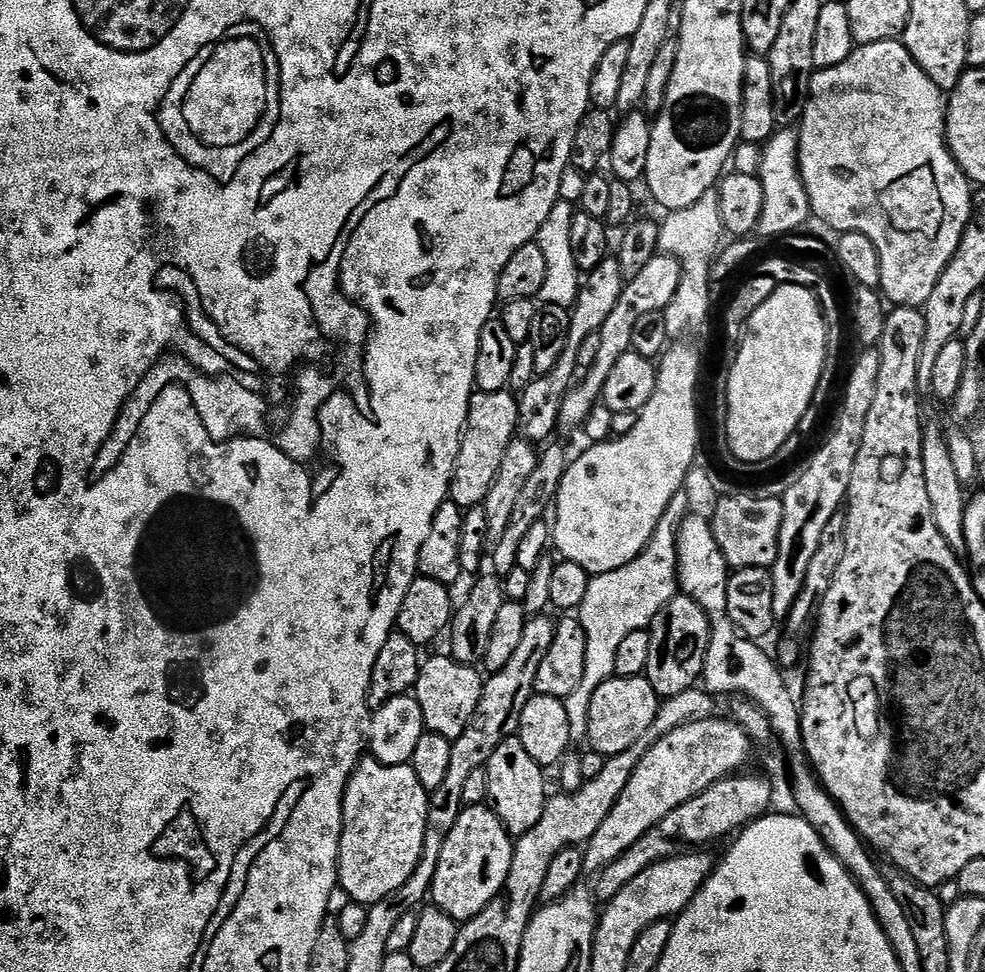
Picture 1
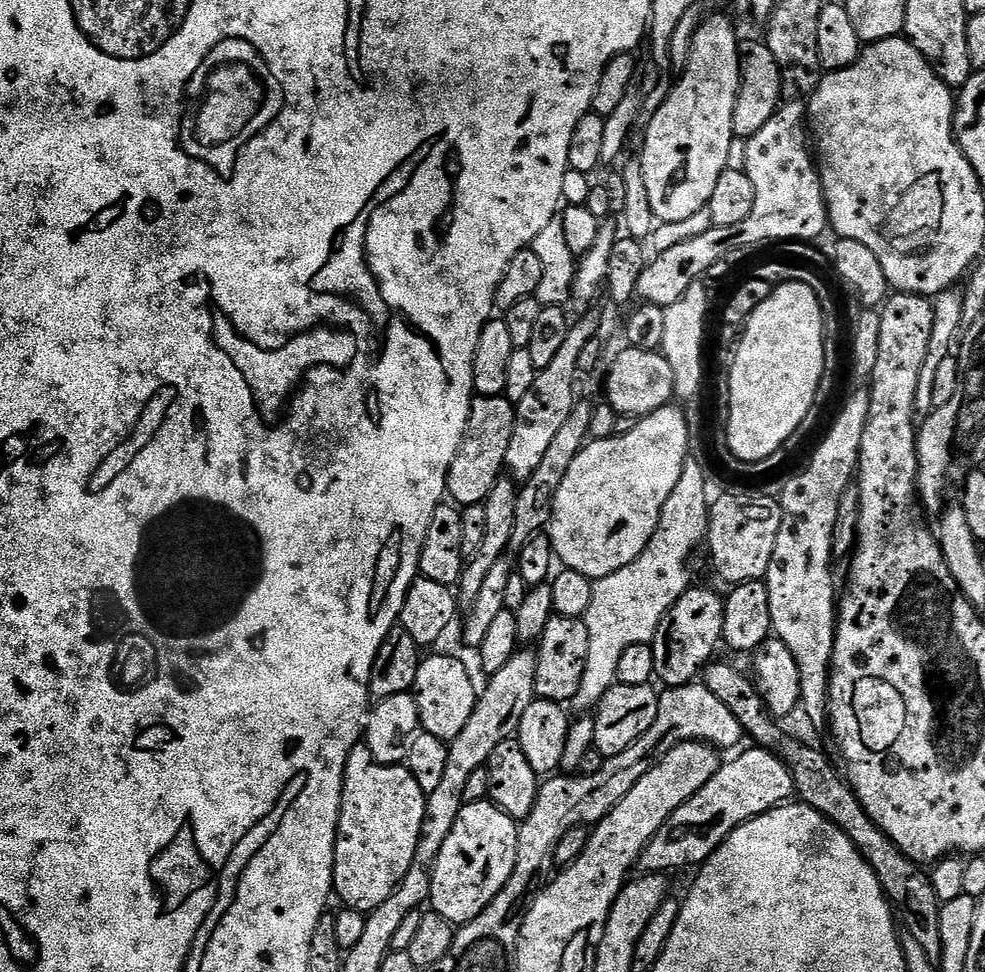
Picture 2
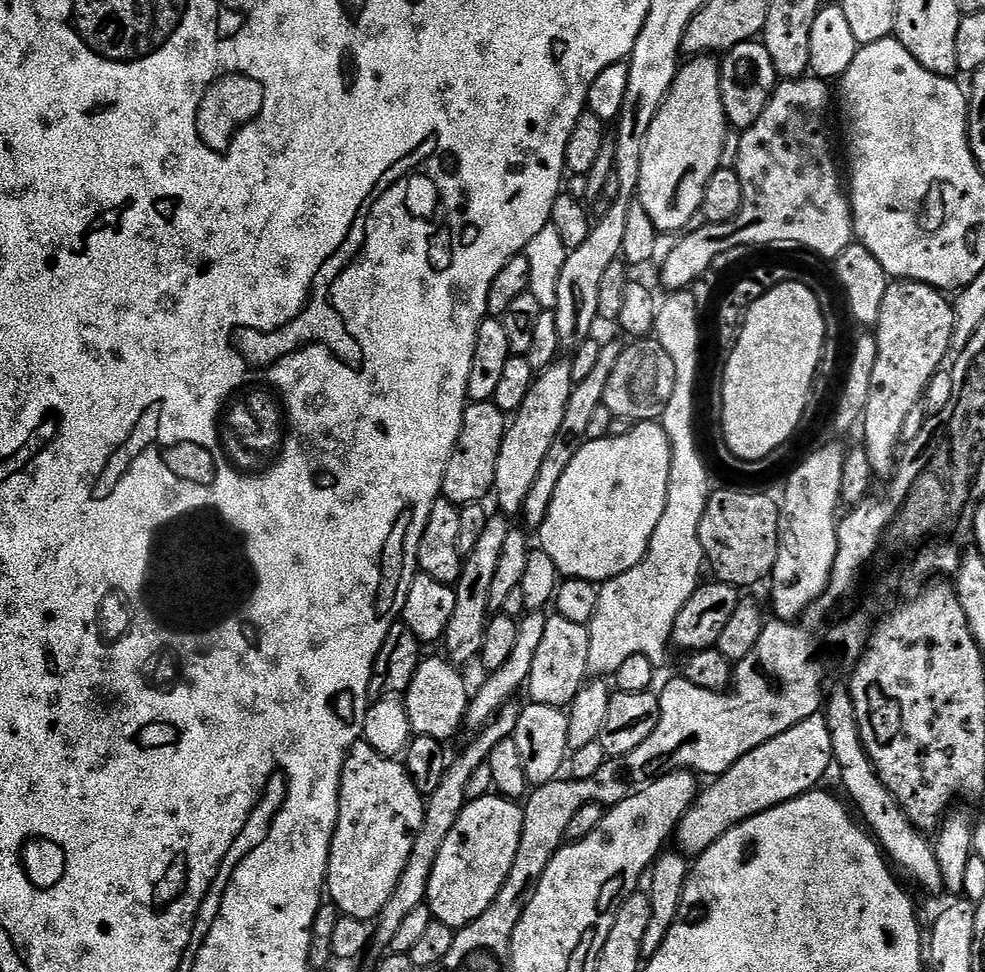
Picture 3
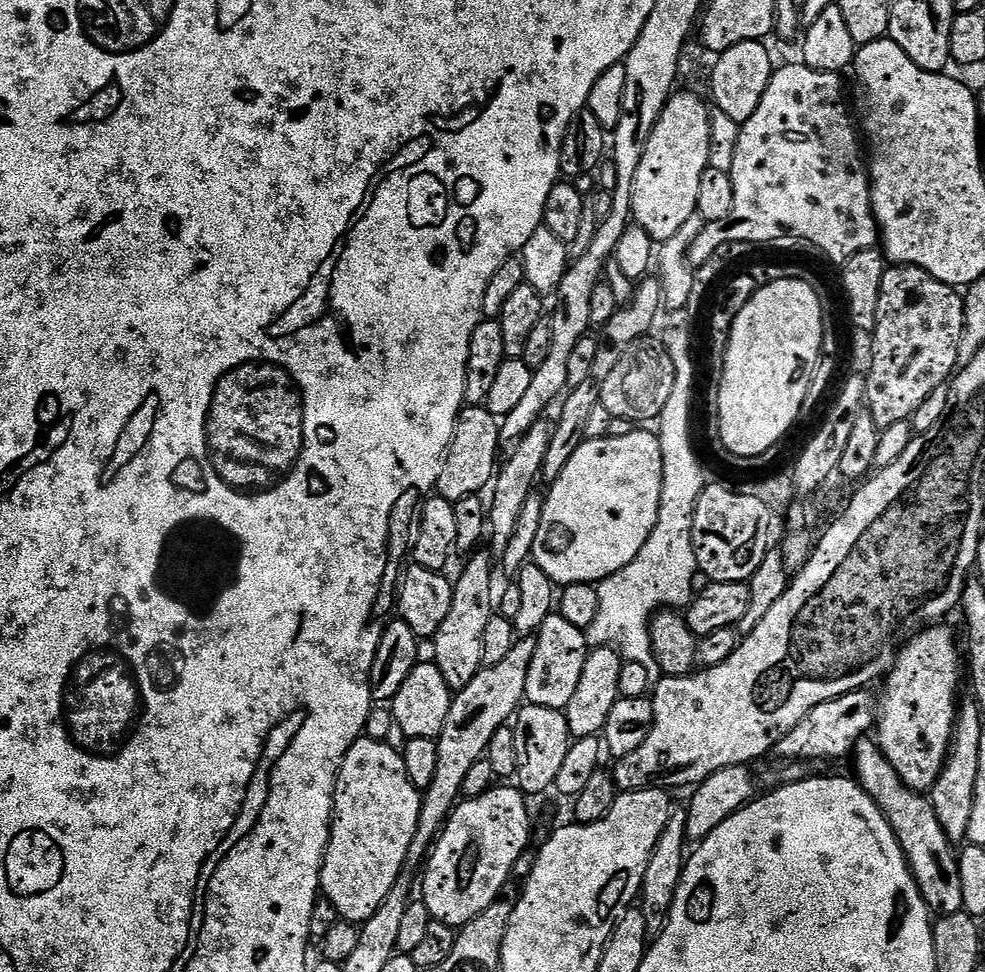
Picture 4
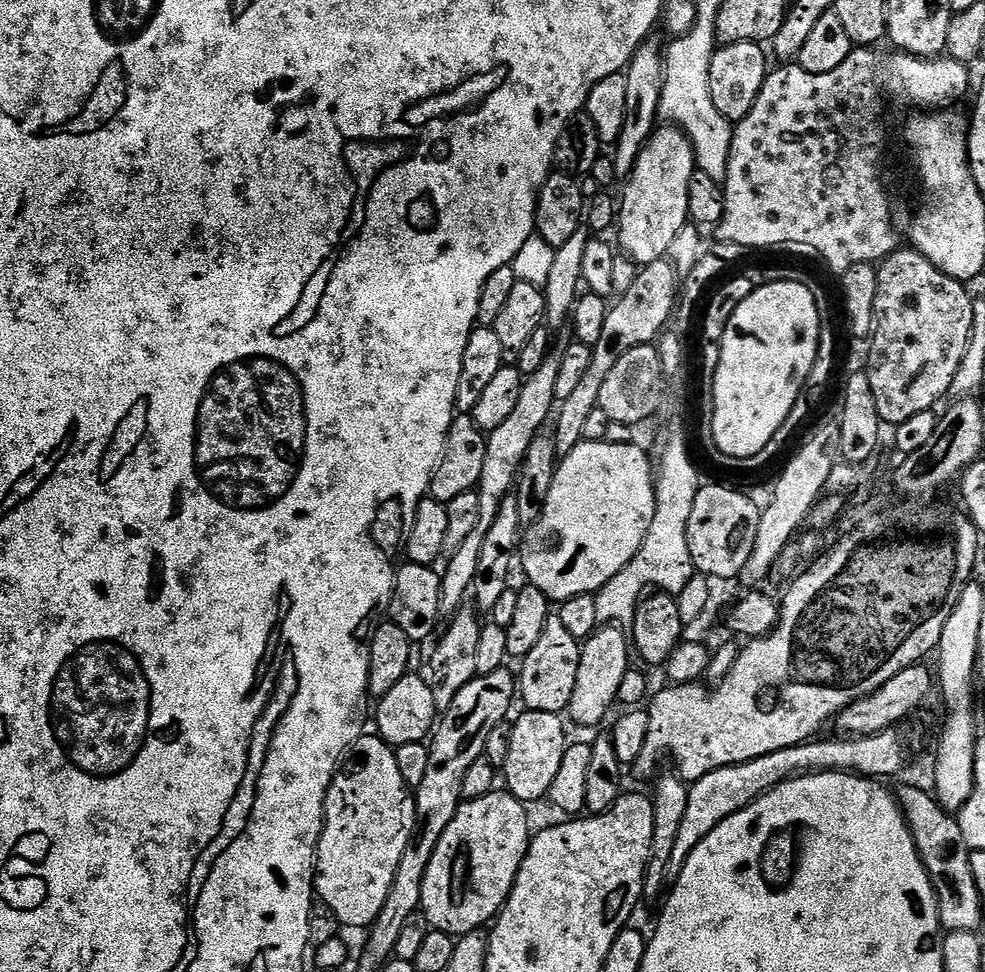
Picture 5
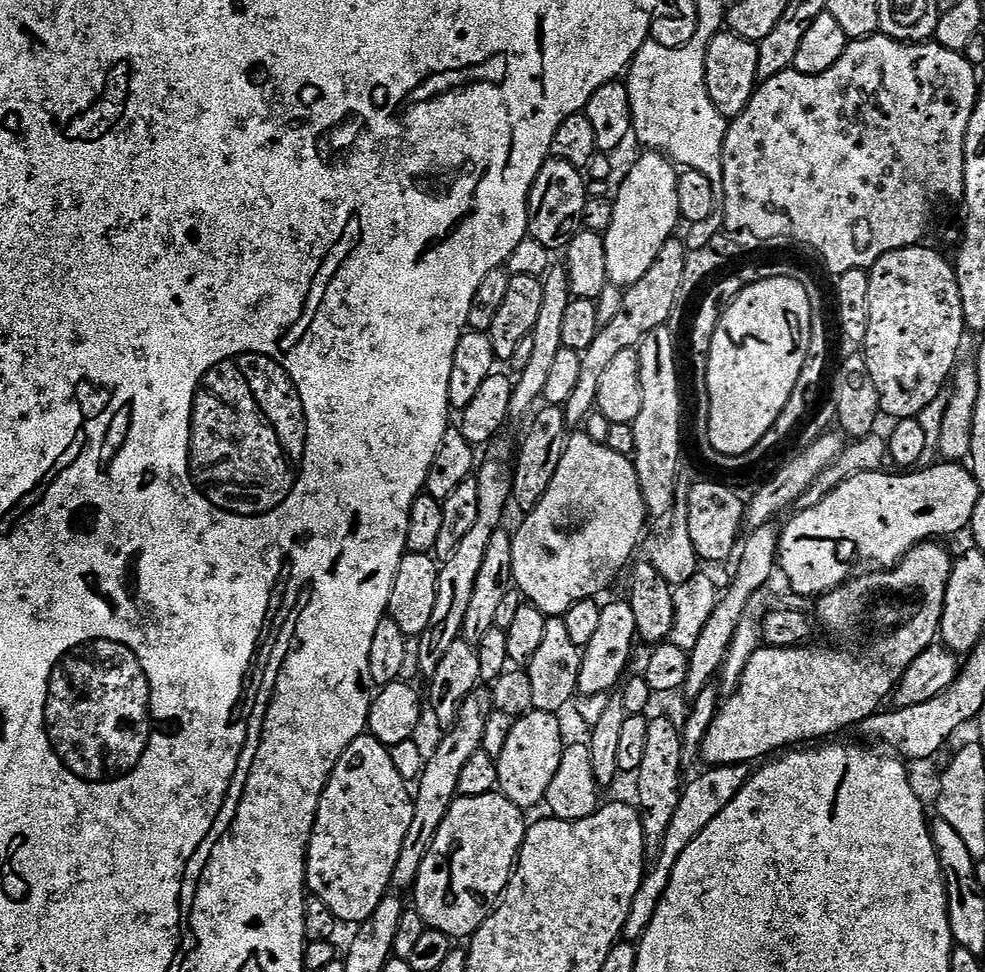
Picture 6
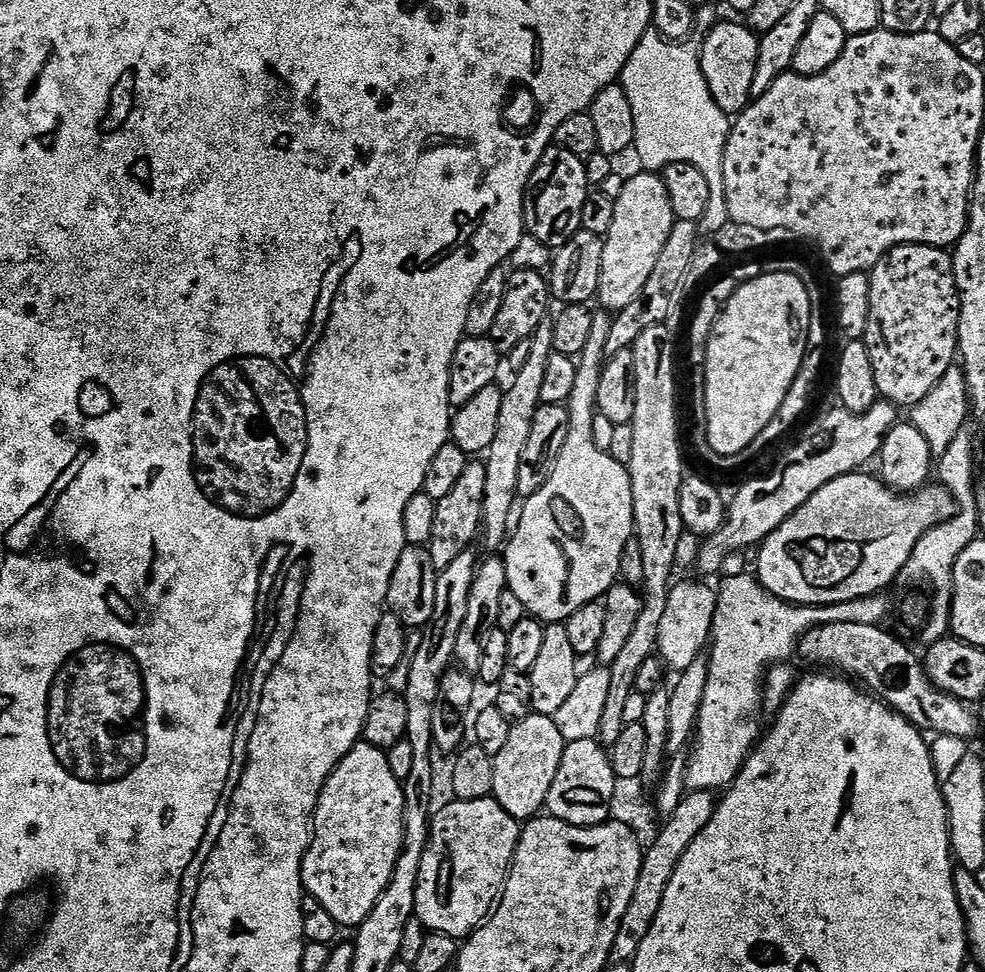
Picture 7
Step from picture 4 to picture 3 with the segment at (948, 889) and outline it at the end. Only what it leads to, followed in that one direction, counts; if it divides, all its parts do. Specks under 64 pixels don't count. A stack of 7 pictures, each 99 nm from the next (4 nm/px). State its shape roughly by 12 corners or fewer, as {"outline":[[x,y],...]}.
{"outline":[[851,691],[826,696],[834,768],[885,857],[943,893],[933,841],[862,746]]}

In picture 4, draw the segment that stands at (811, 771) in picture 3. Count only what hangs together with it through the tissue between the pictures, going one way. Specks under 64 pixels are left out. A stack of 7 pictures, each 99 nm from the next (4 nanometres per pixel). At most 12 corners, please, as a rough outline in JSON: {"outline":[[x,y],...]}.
{"outline":[[871,691],[842,694],[810,714],[775,755],[840,760],[878,724]]}

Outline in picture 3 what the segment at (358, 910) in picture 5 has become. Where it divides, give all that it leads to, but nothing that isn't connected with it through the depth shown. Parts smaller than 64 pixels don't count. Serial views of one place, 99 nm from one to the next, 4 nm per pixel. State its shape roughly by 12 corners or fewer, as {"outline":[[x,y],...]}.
{"outline":[[349,750],[327,899],[369,922],[386,906],[425,797],[399,759]]}

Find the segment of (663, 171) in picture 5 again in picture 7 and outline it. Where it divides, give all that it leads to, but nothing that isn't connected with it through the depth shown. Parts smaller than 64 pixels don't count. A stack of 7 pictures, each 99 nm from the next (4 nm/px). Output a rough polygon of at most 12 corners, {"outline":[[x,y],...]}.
{"outline":[[629,175],[604,237],[598,304],[621,312],[676,225],[663,179]]}

